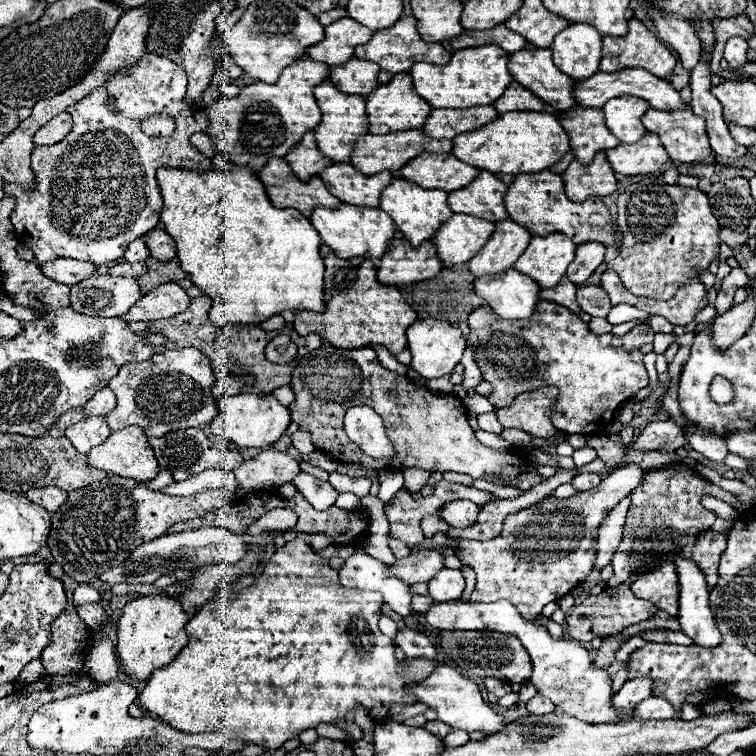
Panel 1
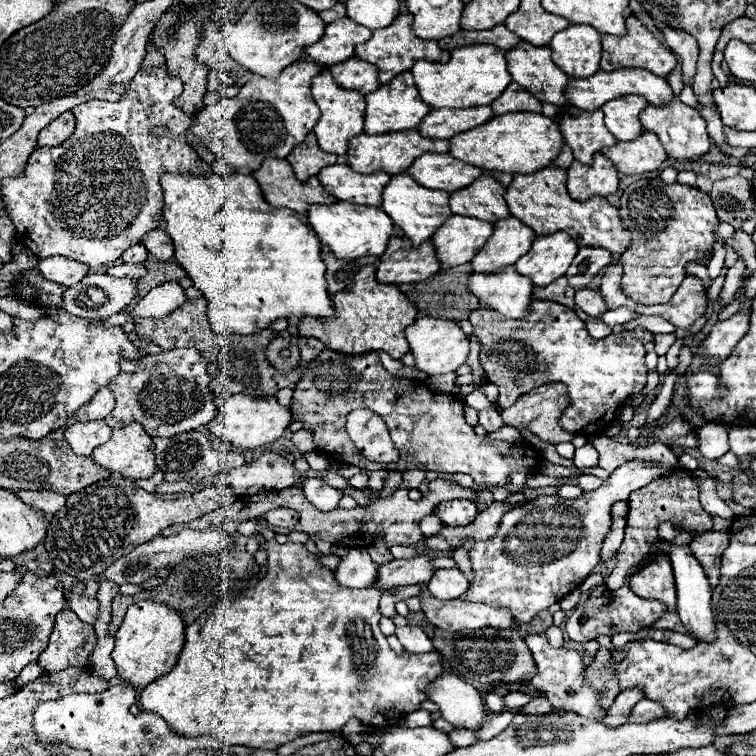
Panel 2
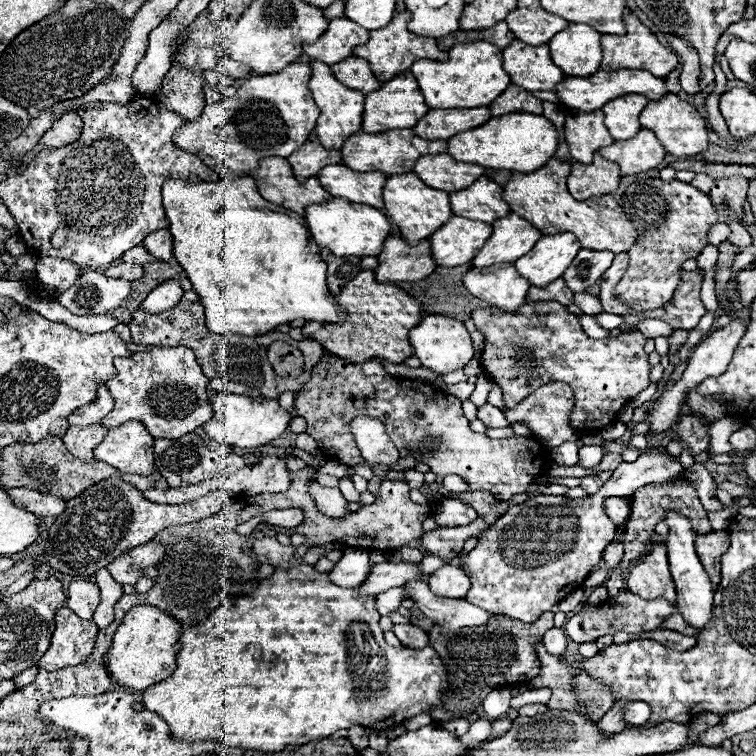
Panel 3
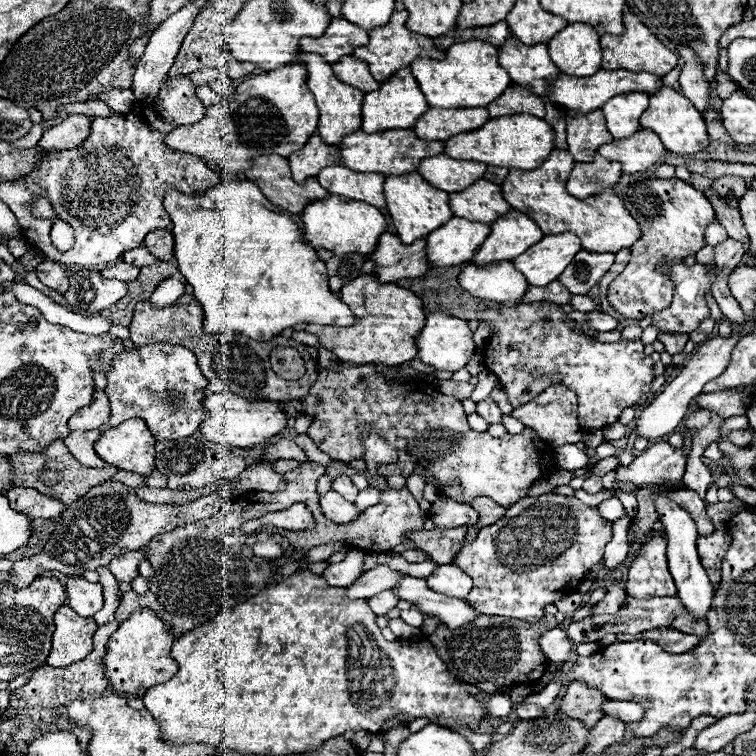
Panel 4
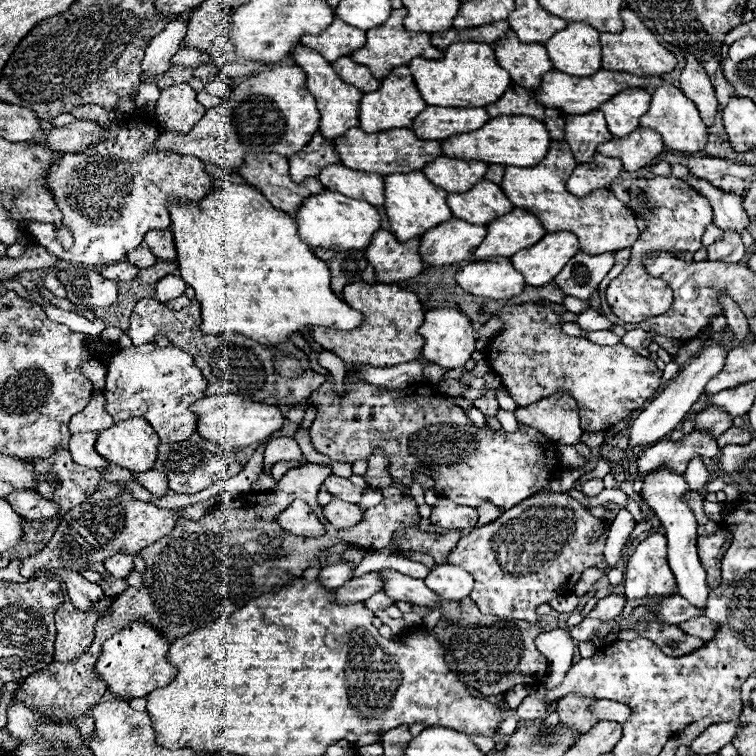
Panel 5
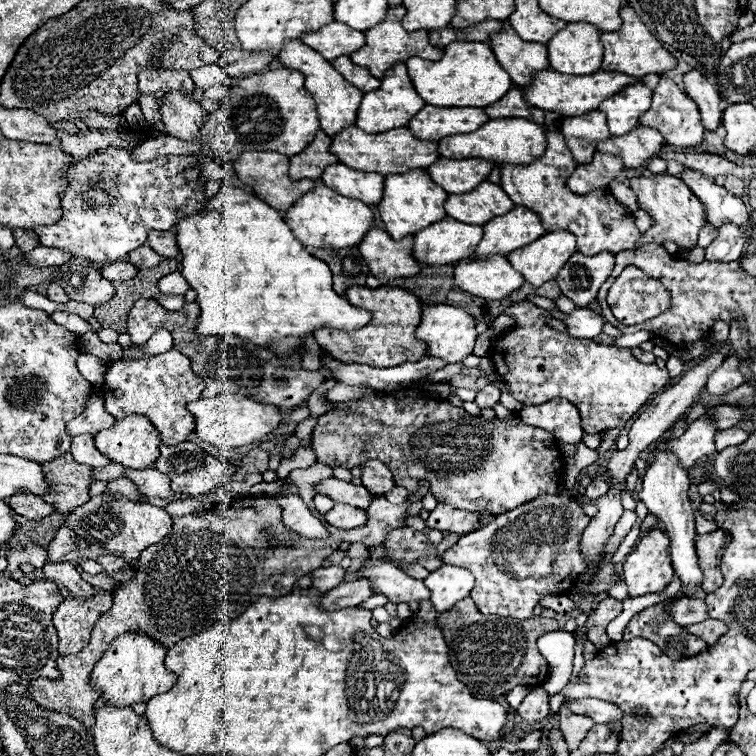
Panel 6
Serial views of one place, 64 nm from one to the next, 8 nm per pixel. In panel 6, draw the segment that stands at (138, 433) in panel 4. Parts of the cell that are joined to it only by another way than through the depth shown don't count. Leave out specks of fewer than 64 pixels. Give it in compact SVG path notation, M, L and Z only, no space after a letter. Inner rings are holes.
M132 414L116 420L116 424L94 436L96 448L112 462L144 470L156 462L160 434L146 416Z

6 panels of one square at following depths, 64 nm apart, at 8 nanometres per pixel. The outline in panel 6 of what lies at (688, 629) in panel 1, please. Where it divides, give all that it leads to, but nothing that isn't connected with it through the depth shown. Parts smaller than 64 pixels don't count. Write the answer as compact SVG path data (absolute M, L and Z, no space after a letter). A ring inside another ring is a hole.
M658 452L652 466L648 466L646 474L644 474L644 484L642 484L642 492L638 494L640 500L646 504L646 508L660 518L660 522L666 528L666 534L670 536L672 544L670 544L670 558L672 558L672 566L676 570L676 574L682 580L682 590L690 596L690 598L706 598L706 592L700 588L702 584L702 570L698 566L698 558L696 558L696 548L694 548L694 538L696 538L696 528L694 528L694 508L690 504L688 498L688 490L690 490L690 478L688 478L688 470L680 466L678 458L672 452Z

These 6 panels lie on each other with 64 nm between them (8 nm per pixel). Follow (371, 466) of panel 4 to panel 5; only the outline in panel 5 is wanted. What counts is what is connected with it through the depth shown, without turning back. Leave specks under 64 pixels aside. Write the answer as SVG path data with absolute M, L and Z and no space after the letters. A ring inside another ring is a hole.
M380 450L376 452L376 456L368 460L368 470L364 474L364 480L372 490L384 490L392 486L392 476L388 474L388 458Z

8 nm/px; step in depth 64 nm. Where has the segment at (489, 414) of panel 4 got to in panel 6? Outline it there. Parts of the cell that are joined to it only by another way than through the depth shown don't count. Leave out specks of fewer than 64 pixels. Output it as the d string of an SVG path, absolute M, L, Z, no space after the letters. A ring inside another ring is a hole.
M488 384L488 386L484 386L482 390L478 390L474 402L476 402L480 408L486 408L486 406L494 406L498 400L500 400L500 388L496 388L494 384Z

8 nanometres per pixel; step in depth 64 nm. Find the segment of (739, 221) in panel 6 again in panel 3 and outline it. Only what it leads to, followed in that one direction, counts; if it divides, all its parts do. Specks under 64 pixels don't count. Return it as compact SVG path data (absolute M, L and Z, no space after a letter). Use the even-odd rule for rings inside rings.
M726 220L726 224L730 226L730 236L728 236L728 240L730 240L732 244L736 244L736 246L740 246L740 248L752 244L752 238L750 238L748 230L742 226L742 222L738 222L738 220Z

